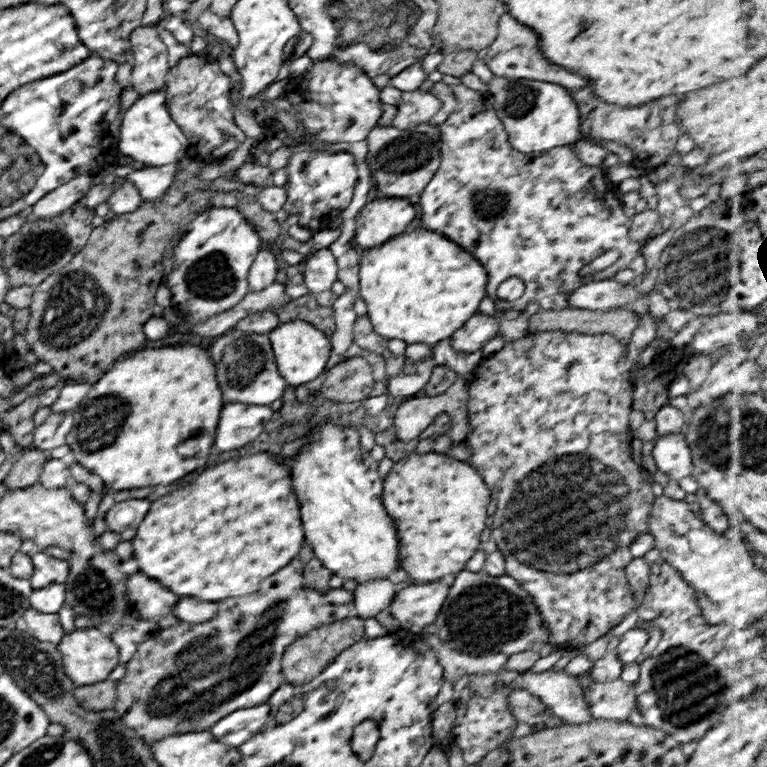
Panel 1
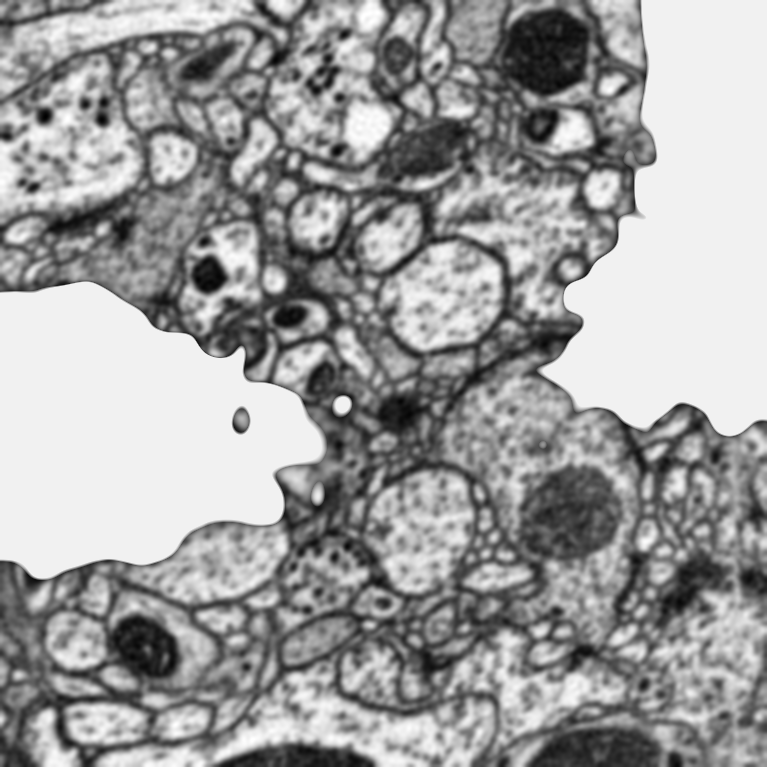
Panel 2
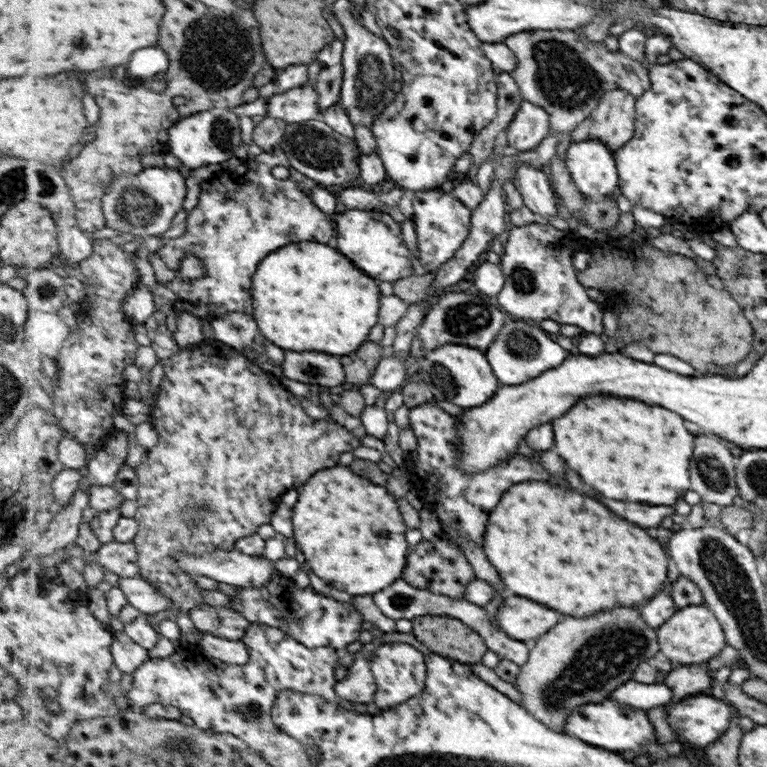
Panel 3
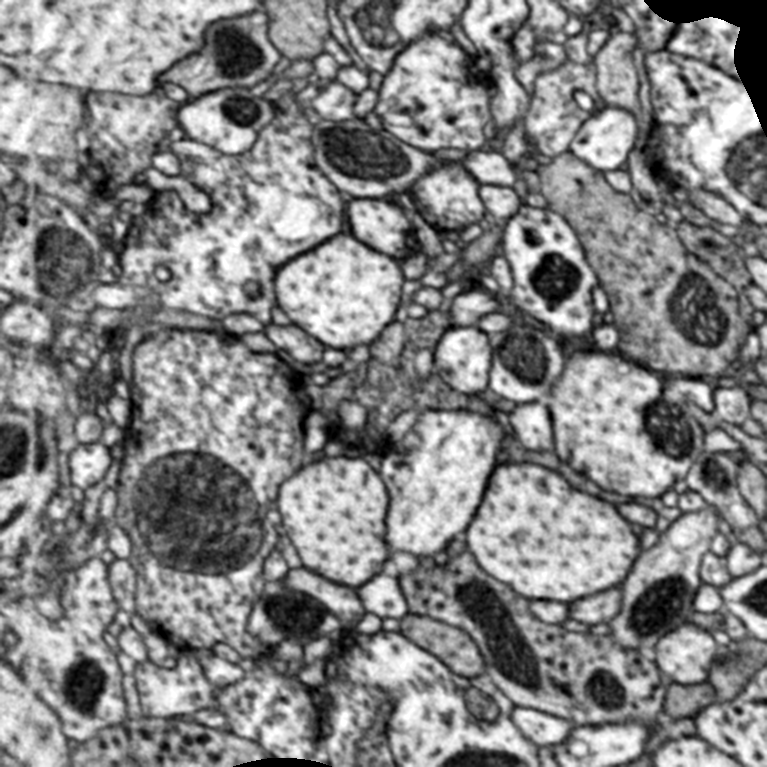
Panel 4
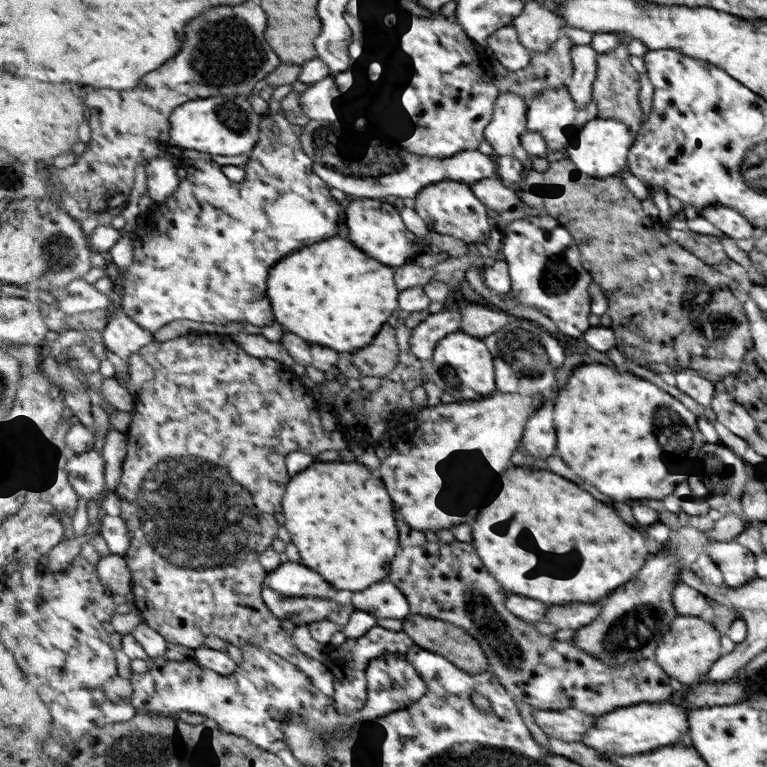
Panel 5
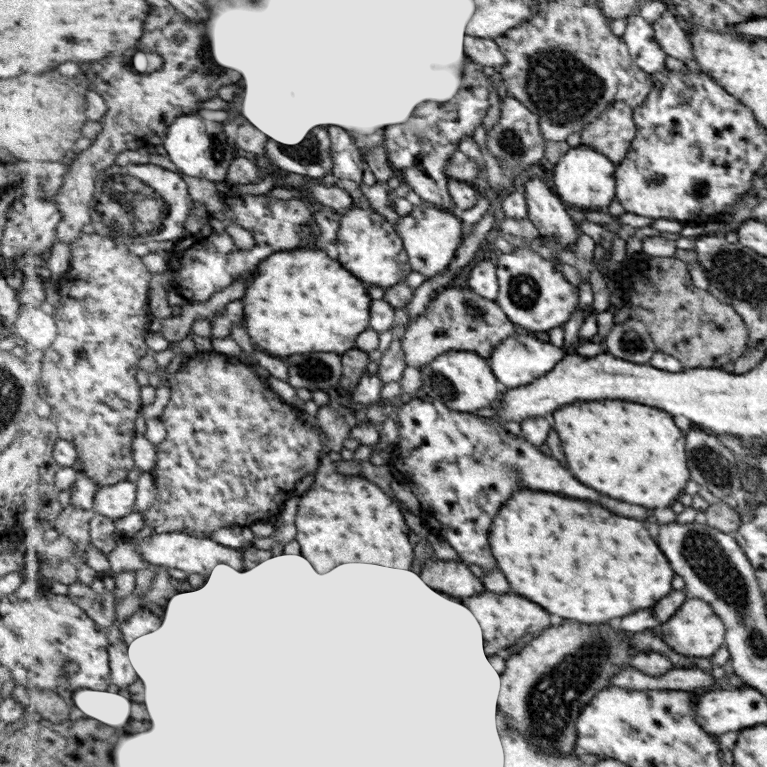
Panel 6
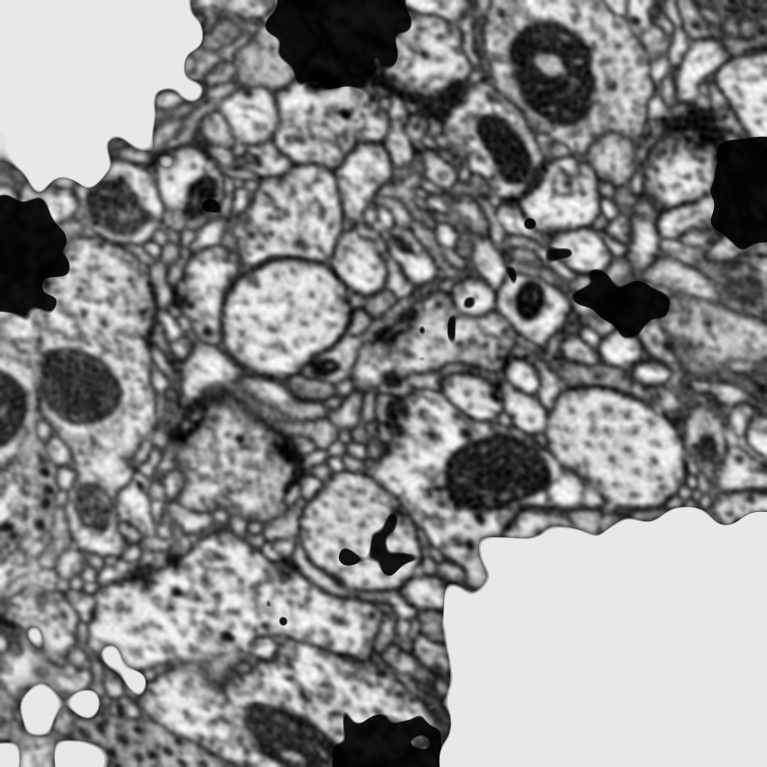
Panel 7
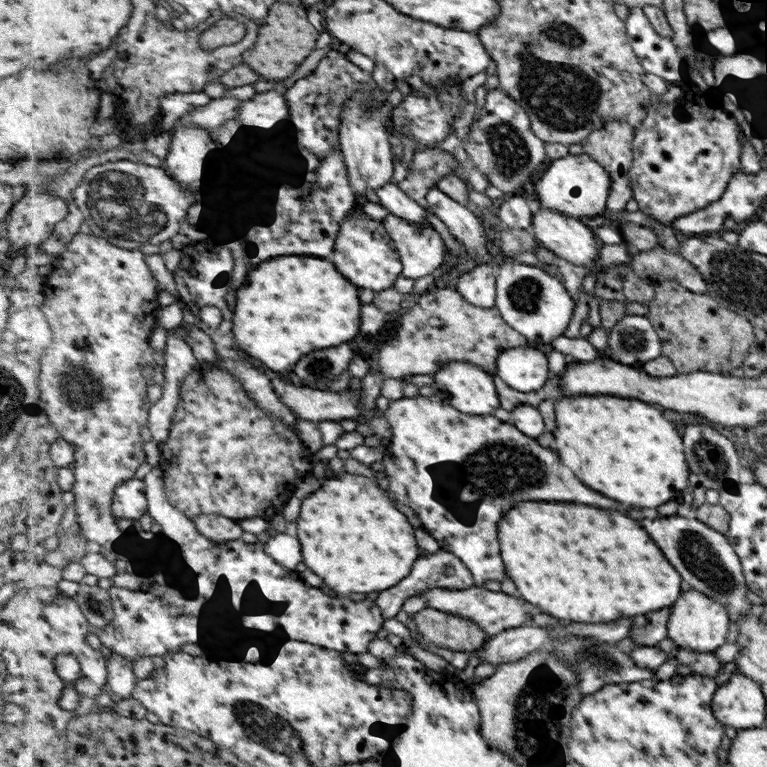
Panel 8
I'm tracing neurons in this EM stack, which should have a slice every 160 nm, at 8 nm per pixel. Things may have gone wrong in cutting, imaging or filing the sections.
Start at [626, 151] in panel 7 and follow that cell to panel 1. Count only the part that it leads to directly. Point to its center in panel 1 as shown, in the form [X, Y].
[149, 67]

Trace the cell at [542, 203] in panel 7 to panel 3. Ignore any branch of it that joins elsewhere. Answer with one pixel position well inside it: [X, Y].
[593, 164]

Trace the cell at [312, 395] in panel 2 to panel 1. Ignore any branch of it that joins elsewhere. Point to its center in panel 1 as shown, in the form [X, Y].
[300, 351]

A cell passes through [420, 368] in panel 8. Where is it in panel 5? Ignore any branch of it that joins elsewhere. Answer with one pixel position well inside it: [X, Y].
[482, 322]

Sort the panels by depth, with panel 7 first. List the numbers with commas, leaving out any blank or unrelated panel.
7, 8, 6, 3, 2, 5, 4, 1

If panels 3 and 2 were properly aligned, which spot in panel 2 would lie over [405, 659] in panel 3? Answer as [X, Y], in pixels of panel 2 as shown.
[361, 659]

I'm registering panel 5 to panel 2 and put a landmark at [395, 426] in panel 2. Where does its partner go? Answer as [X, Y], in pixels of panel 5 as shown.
[371, 426]

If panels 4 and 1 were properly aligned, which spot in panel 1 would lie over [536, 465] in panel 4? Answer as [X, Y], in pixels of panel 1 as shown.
[230, 465]

